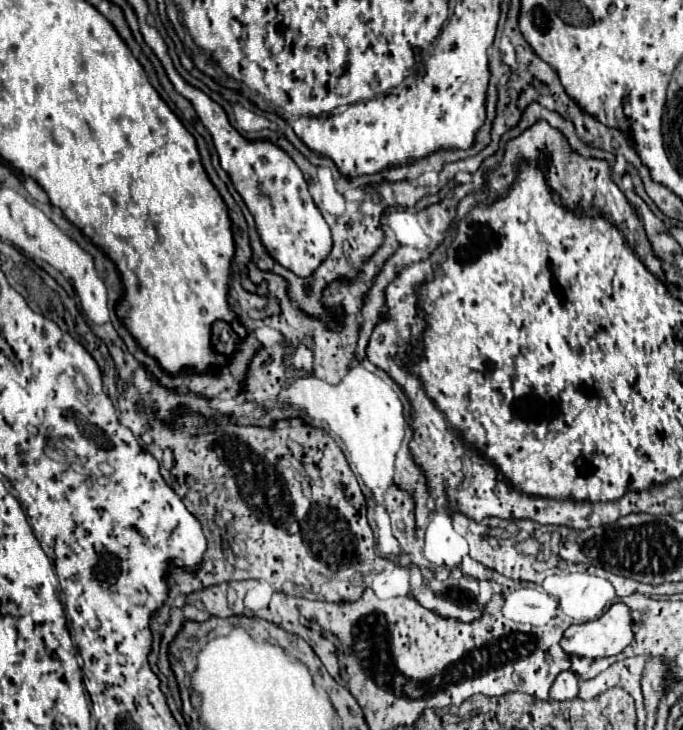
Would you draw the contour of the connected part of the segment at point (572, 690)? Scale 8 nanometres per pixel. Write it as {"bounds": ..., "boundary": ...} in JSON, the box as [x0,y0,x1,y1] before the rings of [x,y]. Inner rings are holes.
{"bounds":[549,670,579,702],"boundary":[[[565,670],[565,672],[561,672],[555,678],[555,682],[553,682],[551,690],[549,690],[549,696],[551,696],[551,700],[563,702],[563,700],[577,698],[577,692],[579,692],[579,688],[577,688],[577,676],[573,672]]]}

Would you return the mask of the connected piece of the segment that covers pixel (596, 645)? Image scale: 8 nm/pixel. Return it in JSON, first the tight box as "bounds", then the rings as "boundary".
{"bounds":[561,602,633,660],"boundary":[[[617,602],[597,620],[591,620],[591,622],[585,622],[585,624],[577,624],[577,626],[569,626],[565,630],[565,634],[563,634],[561,648],[569,658],[577,656],[577,658],[599,660],[599,658],[607,658],[607,656],[617,656],[631,640],[633,640],[631,612],[629,612],[629,608],[625,604]]]}

